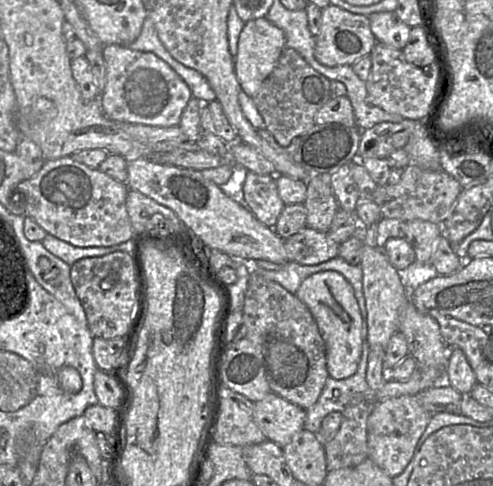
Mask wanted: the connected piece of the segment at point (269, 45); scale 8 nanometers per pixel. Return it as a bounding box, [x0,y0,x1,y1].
[234,17,286,98]

